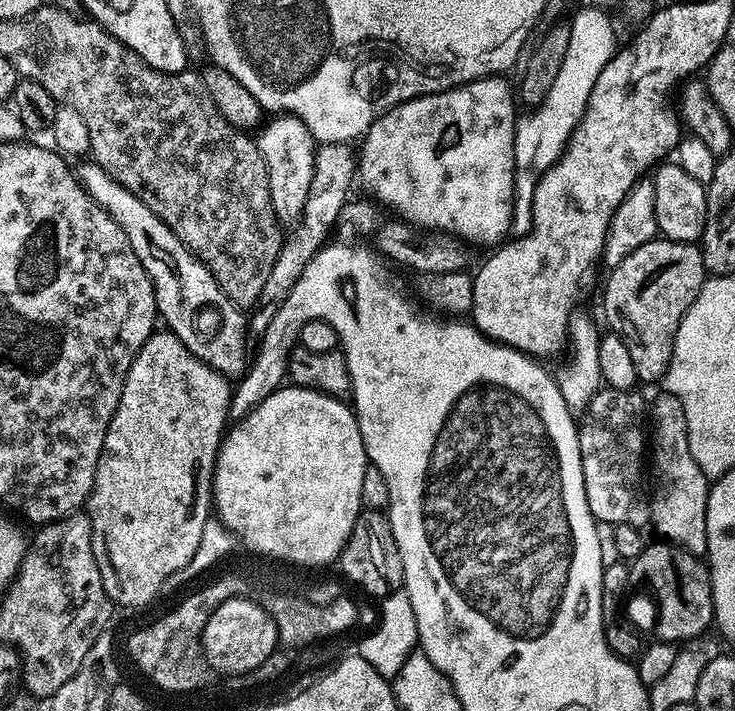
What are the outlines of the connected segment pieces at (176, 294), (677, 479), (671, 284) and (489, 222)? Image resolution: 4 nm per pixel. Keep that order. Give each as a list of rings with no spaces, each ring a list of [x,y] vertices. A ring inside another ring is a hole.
[[[95,162],[84,163],[88,164],[75,169],[76,179],[88,191],[90,199],[102,206],[102,210],[122,226],[122,234],[128,236],[134,254],[138,254],[138,262],[142,262],[150,278],[156,295],[156,310],[159,319],[168,323],[165,324],[167,331],[174,333],[190,354],[206,362],[214,371],[221,372],[226,378],[239,377],[250,363],[249,349],[248,352],[244,349],[245,313],[233,304],[206,265],[192,255],[146,202],[134,198],[126,186],[114,182],[114,178]]]
[[[660,394],[650,404],[650,468],[656,471],[656,489],[650,492],[652,505],[651,527],[656,527],[657,537],[667,543],[684,548],[694,556],[703,557],[708,551],[706,542],[706,506],[708,505],[709,477],[702,474],[698,462],[694,462],[694,454],[690,454],[690,438],[686,430],[686,410],[682,410],[682,402],[667,394]]]
[[[657,238],[638,246],[630,258],[626,258],[616,268],[607,273],[608,285],[604,288],[604,316],[608,319],[607,327],[626,342],[630,350],[630,359],[634,362],[637,381],[648,384],[663,381],[668,363],[672,357],[674,338],[682,318],[690,310],[694,298],[702,290],[706,279],[704,253],[695,243],[683,244],[677,240]]]
[[[503,75],[499,76],[483,76],[480,80],[471,80],[468,84],[457,84],[454,88],[447,88],[445,92],[432,92],[428,96],[415,96],[413,100],[407,100],[406,102],[402,102],[401,104],[396,104],[394,107],[388,109],[386,114],[382,114],[373,122],[373,124],[368,127],[367,132],[364,133],[362,137],[362,143],[358,148],[358,176],[359,179],[368,180],[368,184],[372,187],[371,195],[375,197],[377,201],[381,200],[382,203],[386,204],[390,208],[394,208],[397,212],[395,212],[399,219],[409,223],[415,224],[425,230],[443,230],[445,232],[450,232],[453,235],[460,237],[462,240],[466,242],[480,242],[482,244],[492,244],[491,246],[496,246],[501,243],[509,235],[511,226],[512,226],[512,190],[514,188],[514,182],[516,181],[516,163],[514,162],[514,138],[516,137],[516,121],[518,119],[518,111],[516,112],[516,108],[518,109],[517,101],[514,99],[514,88],[507,84],[504,81],[505,77]]]

